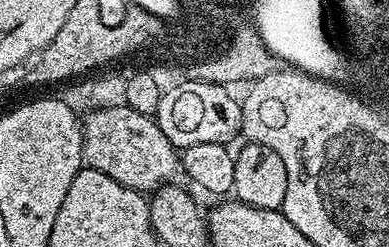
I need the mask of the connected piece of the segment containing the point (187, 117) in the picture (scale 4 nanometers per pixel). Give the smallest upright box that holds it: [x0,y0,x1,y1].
[155,81,241,151]

